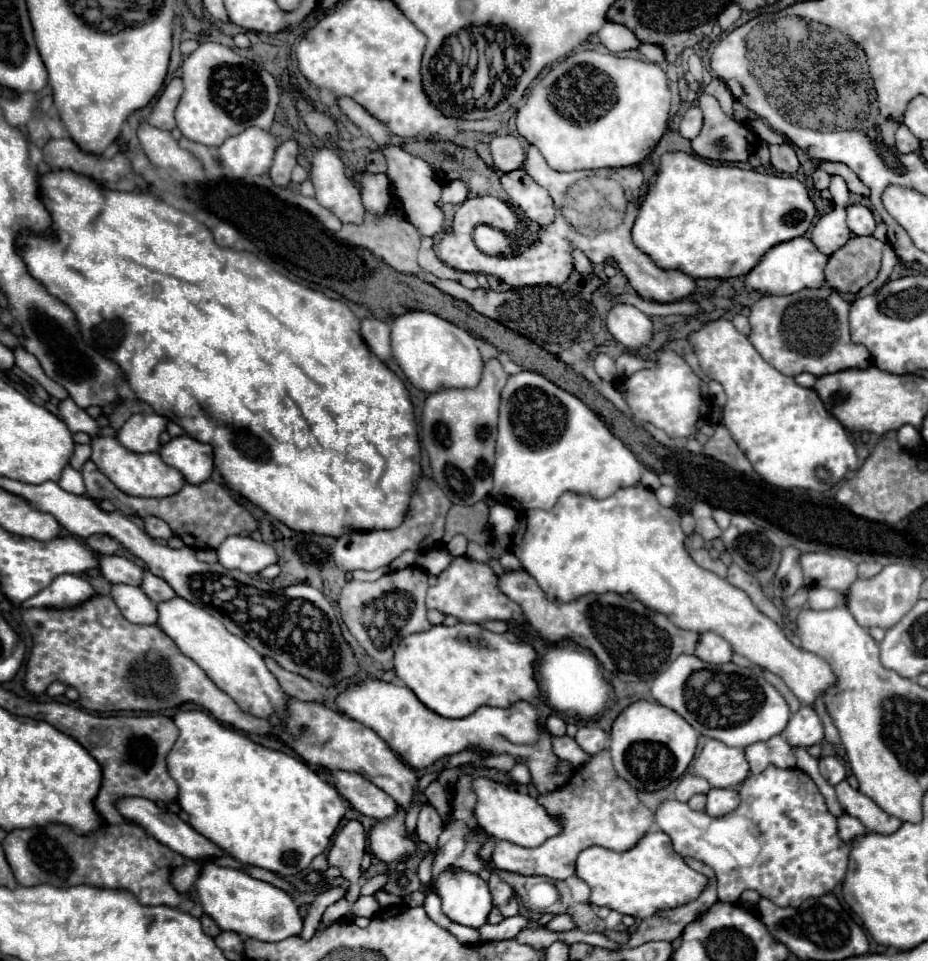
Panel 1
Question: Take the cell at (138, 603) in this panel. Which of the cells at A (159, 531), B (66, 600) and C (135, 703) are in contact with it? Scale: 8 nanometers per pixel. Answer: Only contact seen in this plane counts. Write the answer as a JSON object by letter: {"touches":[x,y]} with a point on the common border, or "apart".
{"A":"apart","B":"apart","C":{"touches":[125,617]}}

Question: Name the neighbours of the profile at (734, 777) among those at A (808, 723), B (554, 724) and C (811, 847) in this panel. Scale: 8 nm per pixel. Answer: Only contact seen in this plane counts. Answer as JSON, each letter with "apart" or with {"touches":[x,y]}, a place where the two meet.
{"A":"apart","B":"apart","C":{"touches":[743,780]}}

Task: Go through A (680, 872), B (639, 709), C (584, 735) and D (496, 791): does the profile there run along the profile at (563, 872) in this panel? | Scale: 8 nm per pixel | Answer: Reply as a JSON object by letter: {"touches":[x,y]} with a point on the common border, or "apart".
{"A":{"touches":[605,847]},"B":{"touches":[617,774]},"C":{"touches":[600,751]},"D":{"touches":[546,839]}}

